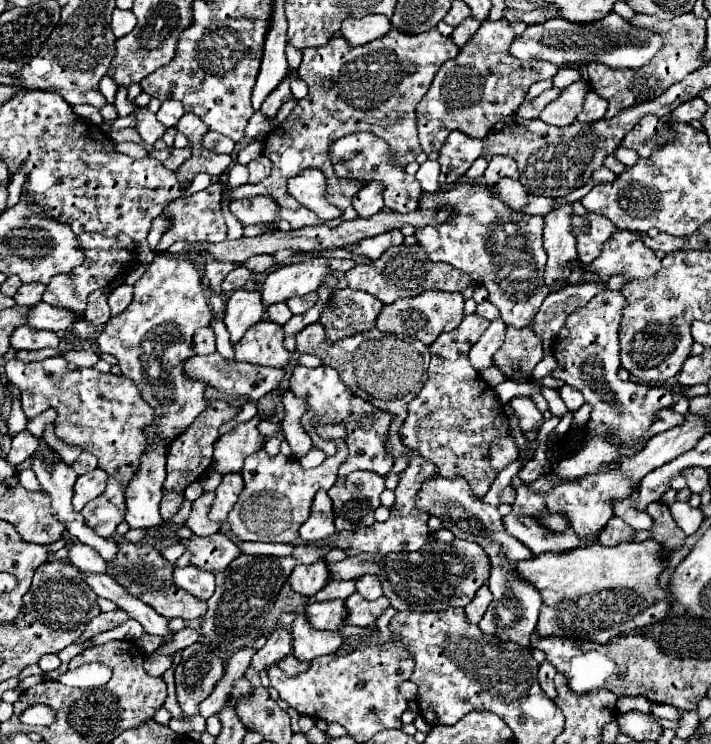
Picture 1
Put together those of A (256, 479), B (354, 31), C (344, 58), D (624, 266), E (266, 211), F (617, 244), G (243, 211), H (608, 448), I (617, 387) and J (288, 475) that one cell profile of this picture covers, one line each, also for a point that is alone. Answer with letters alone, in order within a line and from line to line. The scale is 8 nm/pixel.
A J
B
C
D F
E G
H I

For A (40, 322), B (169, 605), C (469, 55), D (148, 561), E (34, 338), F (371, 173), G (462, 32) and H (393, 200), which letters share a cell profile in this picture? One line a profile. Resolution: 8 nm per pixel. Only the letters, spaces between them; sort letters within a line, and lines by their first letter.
A
B D
C
E
F H
G

